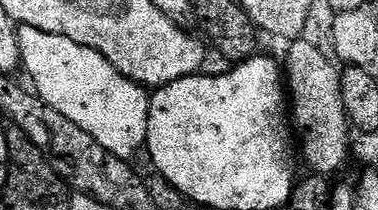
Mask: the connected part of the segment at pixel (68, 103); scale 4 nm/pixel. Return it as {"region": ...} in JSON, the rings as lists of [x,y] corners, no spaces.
{"region":[[[20,25],[16,31],[20,41],[20,59],[23,68],[28,68],[31,88],[37,97],[41,97],[47,105],[54,107],[66,119],[78,123],[82,131],[94,135],[106,151],[128,159],[131,153],[136,153],[146,145],[146,89],[136,81],[117,71],[98,51],[90,47],[82,47],[82,43],[74,43],[74,39],[66,39],[62,35],[50,35],[46,31],[38,31],[38,27]]]}

